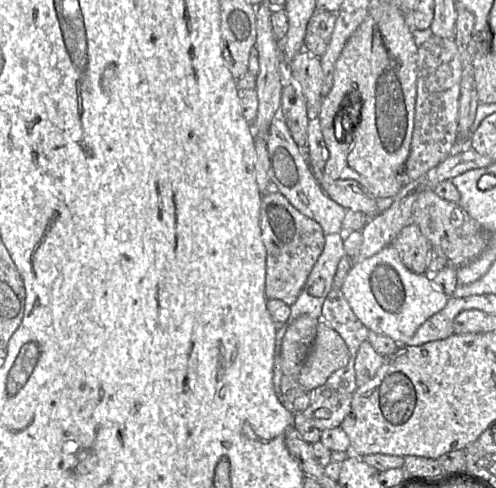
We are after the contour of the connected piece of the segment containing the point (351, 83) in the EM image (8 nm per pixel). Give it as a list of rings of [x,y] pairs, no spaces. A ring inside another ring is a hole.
[[[381,5],[372,11],[371,15],[365,20],[365,29],[358,29],[351,35],[352,40],[347,41],[339,58],[336,61],[333,77],[333,85],[329,93],[322,99],[317,109],[317,115],[320,120],[321,131],[328,150],[328,160],[324,166],[324,175],[334,180],[355,180],[369,191],[376,199],[394,198],[402,187],[406,184],[405,163],[409,156],[412,134],[414,129],[416,92],[417,92],[417,57],[418,47],[413,38],[413,29],[411,28],[401,11],[393,5]],[[356,84],[363,84],[363,93],[360,93],[360,107],[353,106],[352,102],[345,98],[351,92],[356,92]]]

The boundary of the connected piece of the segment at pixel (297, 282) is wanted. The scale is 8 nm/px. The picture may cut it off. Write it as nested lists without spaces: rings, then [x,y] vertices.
[[[279,191],[262,195],[260,229],[266,248],[266,298],[279,299],[291,306],[297,301],[324,249],[324,232],[315,220],[299,212]]]

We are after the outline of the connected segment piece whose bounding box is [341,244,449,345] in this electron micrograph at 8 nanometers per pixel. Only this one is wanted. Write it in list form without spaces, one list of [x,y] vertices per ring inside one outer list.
[[[392,244],[353,263],[341,292],[369,330],[392,338],[398,345],[405,345],[426,320],[446,306],[449,298],[436,288],[429,275],[410,271]]]

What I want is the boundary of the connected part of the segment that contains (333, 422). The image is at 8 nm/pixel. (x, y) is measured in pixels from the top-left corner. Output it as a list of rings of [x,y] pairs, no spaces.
[[[327,384],[312,390],[309,407],[303,412],[320,431],[340,427],[351,409],[351,394],[343,394]]]

